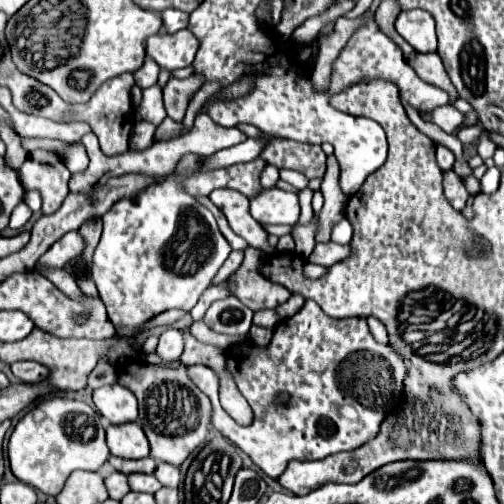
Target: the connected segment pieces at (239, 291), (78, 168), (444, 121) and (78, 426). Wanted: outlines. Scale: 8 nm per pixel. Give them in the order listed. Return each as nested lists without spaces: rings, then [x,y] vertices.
[[[246,248],[244,262],[240,268],[248,268],[238,274],[238,270],[226,280],[232,296],[236,296],[242,304],[246,304],[250,310],[264,310],[264,308],[276,308],[284,304],[290,298],[290,290],[282,284],[274,284],[268,278],[264,278],[256,268],[262,264],[262,252],[256,248]]]
[[[24,140],[22,144],[28,152],[32,152],[34,148],[46,148],[58,152],[66,160],[66,166],[72,174],[84,172],[88,168],[88,155],[83,144],[66,144],[60,140]]]
[[[452,104],[434,108],[430,114],[420,114],[420,116],[422,116],[422,120],[440,126],[448,134],[456,132],[462,126],[462,120],[464,120],[464,114],[460,114]]]
[[[50,396],[42,400],[16,424],[8,442],[12,474],[20,482],[32,484],[48,496],[56,496],[74,470],[96,472],[108,458],[110,450],[106,446],[100,414],[84,402],[64,396]]]

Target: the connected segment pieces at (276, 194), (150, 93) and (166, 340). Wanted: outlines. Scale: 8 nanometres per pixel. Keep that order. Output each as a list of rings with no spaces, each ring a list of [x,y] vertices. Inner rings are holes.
[[[280,188],[264,190],[258,194],[258,198],[250,200],[250,214],[258,222],[294,226],[300,218],[298,196]]]
[[[158,84],[144,90],[144,98],[142,104],[138,106],[138,114],[156,126],[166,118],[166,110],[162,104],[162,88]]]
[[[166,328],[160,336],[160,342],[158,342],[158,348],[156,348],[156,354],[162,358],[162,360],[180,360],[184,352],[184,336],[180,330],[176,328]]]

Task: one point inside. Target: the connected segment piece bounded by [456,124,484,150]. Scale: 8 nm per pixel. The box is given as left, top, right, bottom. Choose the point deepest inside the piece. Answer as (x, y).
(467, 135)

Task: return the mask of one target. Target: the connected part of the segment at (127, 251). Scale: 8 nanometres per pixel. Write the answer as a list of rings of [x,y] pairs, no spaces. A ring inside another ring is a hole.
[[[194,172],[184,176],[170,176],[162,184],[142,190],[142,194],[138,194],[134,200],[124,198],[116,202],[102,216],[104,230],[92,256],[92,278],[102,302],[106,304],[108,318],[116,328],[116,336],[138,336],[148,320],[170,308],[190,312],[232,252],[232,248],[228,250],[228,242],[218,230],[212,212],[182,190],[182,180],[186,180],[190,174]]]

